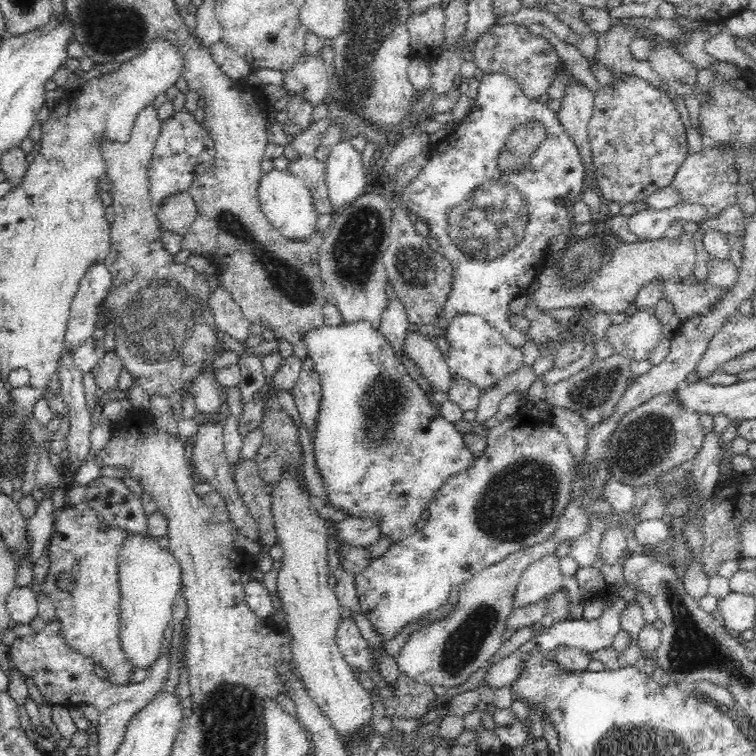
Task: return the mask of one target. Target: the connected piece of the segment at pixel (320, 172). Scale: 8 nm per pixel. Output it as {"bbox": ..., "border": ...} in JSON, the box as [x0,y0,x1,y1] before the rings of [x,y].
{"bbox":[288,155,334,215],"border":[[[300,155],[300,158],[288,164],[288,171],[301,178],[310,189],[318,214],[334,215],[333,204],[326,186],[325,162],[320,162],[314,155]]]}

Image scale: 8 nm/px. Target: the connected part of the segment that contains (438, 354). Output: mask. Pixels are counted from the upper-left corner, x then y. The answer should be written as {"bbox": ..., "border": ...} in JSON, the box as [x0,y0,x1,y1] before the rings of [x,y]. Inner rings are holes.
{"bbox":[405,331,452,397],"border":[[[418,331],[406,332],[405,353],[416,363],[422,376],[431,388],[437,390],[437,397],[446,397],[452,382],[446,361],[443,360],[444,347],[436,337],[423,335]]]}

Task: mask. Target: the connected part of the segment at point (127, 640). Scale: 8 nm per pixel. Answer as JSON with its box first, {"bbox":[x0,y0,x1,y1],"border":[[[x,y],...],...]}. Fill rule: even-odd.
{"bbox":[118,533,181,668],"border":[[[127,533],[118,553],[121,615],[119,622],[122,649],[134,668],[151,668],[158,659],[164,629],[170,624],[174,599],[181,589],[178,559],[162,549],[155,538],[143,533]]]}

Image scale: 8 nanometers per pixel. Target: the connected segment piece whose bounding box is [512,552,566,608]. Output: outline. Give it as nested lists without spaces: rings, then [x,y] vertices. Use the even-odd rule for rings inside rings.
[[[555,552],[543,556],[522,573],[512,605],[514,608],[523,607],[542,600],[543,596],[562,588],[565,578],[566,576],[562,574],[560,557]]]

